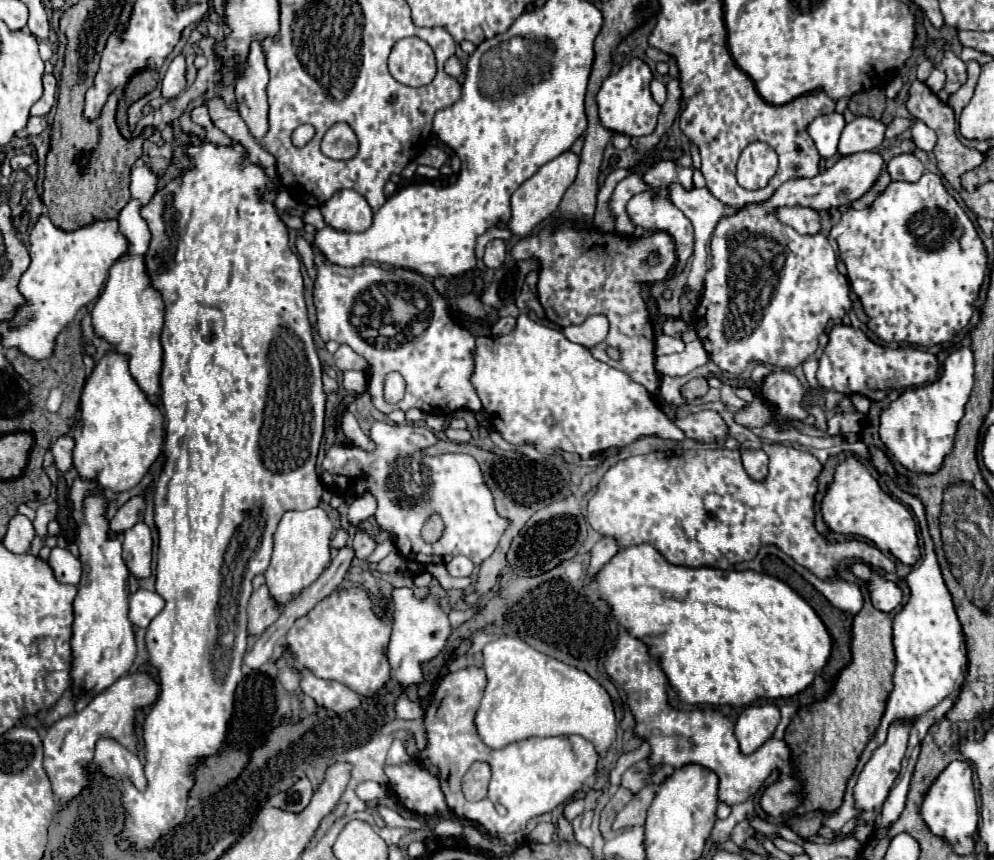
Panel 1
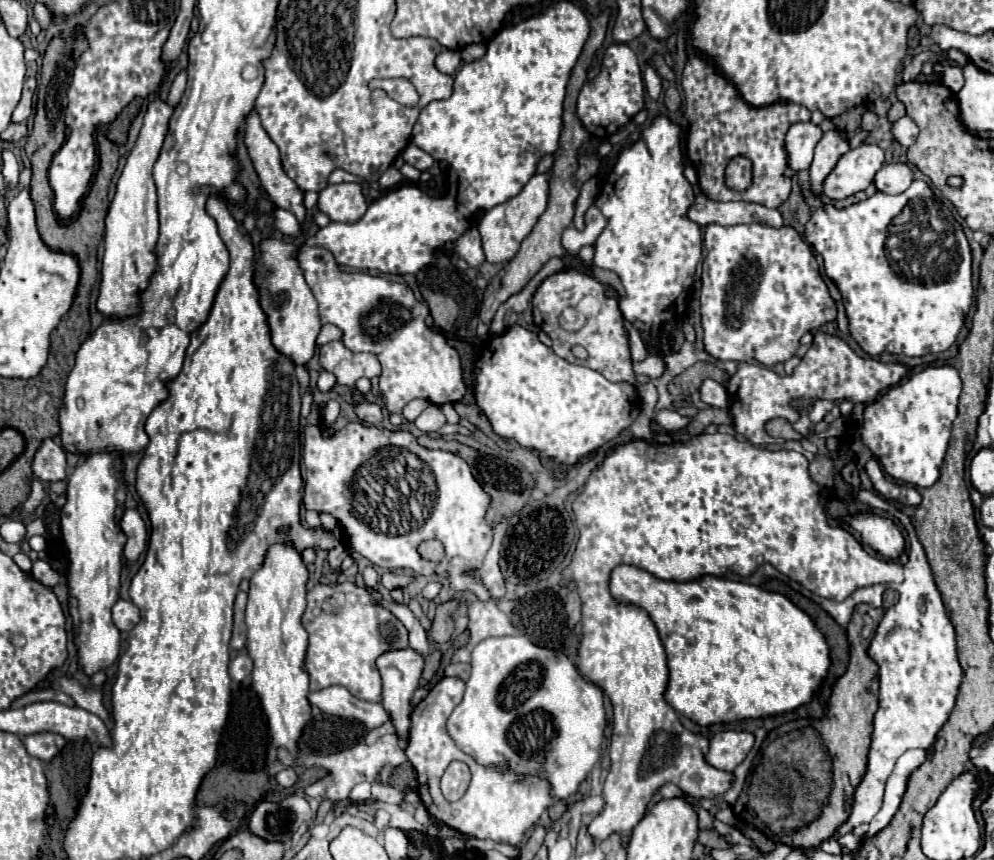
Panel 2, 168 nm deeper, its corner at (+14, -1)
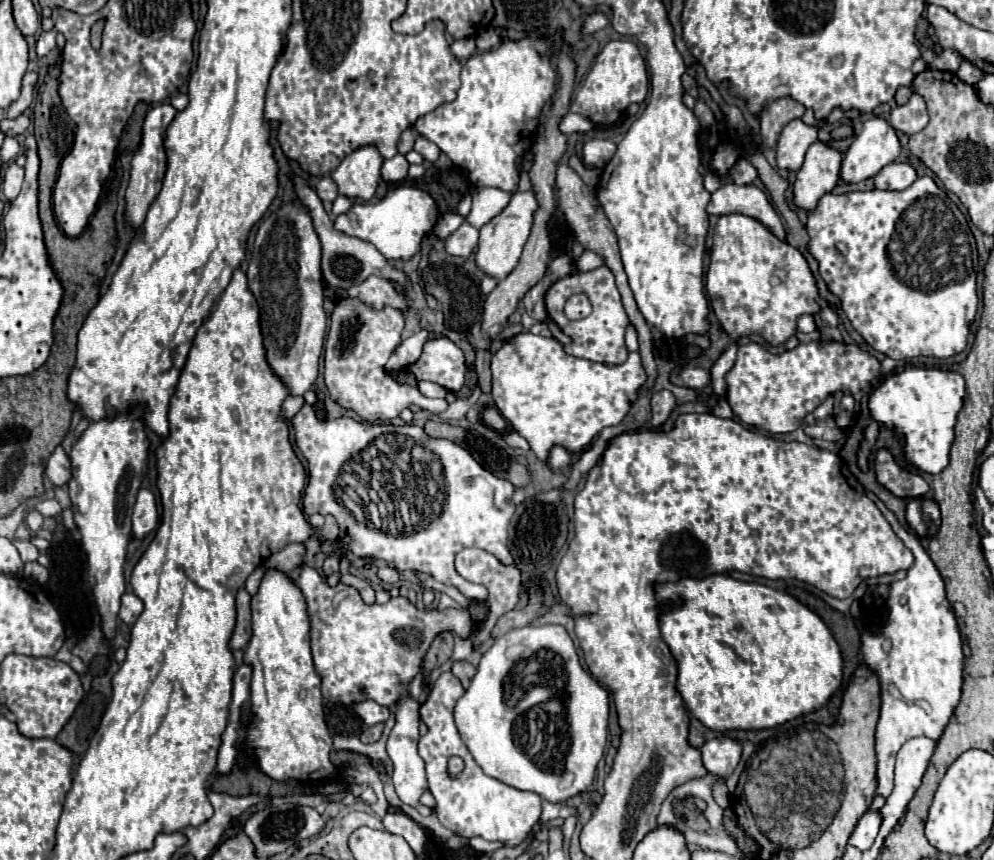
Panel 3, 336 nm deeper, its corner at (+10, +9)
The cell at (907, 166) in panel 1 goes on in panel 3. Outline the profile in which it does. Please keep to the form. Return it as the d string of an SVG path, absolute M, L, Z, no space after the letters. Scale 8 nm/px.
M892 162L884 166L876 176L874 176L874 186L878 190L904 190L916 180L916 170L910 164L902 162Z

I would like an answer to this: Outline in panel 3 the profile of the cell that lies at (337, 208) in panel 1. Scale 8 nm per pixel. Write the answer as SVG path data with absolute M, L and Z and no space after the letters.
M368 144L360 146L352 154L348 154L342 164L332 172L332 178L338 184L338 192L348 198L364 198L370 200L376 194L380 182L380 168L384 158L378 148Z

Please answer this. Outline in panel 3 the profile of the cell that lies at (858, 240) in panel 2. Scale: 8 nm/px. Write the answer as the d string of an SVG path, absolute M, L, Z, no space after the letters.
M922 176L900 192L870 190L840 196L826 194L818 202L818 208L808 216L806 230L810 236L808 250L818 262L822 280L828 290L840 298L842 310L854 330L876 352L894 360L918 356L944 360L966 348L970 324L974 322L978 308L978 252L964 214L932 178Z

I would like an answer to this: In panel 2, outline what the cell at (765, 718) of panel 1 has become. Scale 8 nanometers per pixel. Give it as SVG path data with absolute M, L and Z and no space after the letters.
M722 730L712 736L706 760L720 770L734 770L754 746L754 734L748 730Z

